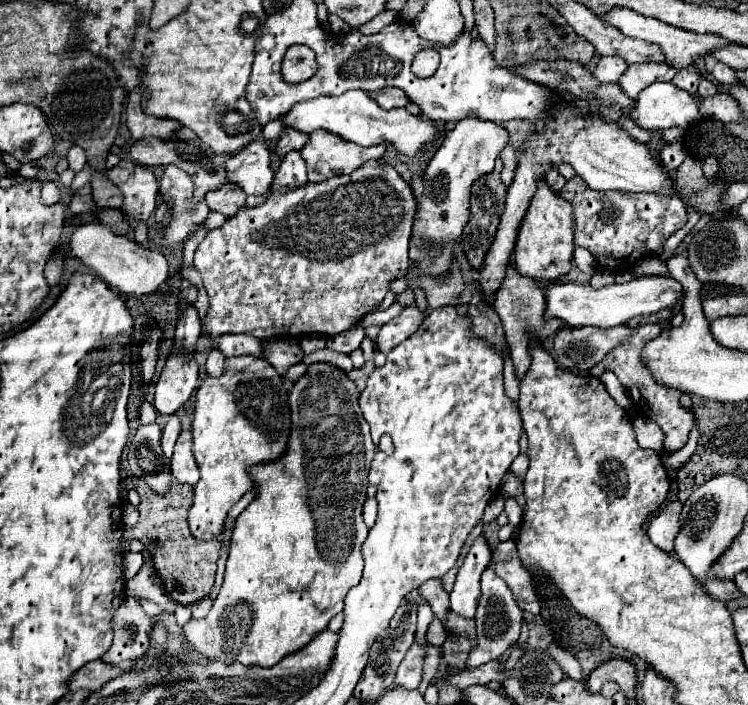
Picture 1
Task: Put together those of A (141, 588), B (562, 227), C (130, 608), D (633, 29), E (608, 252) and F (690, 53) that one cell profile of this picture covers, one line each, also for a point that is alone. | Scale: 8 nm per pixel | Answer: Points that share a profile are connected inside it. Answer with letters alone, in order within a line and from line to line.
A
B
C
D F
E

